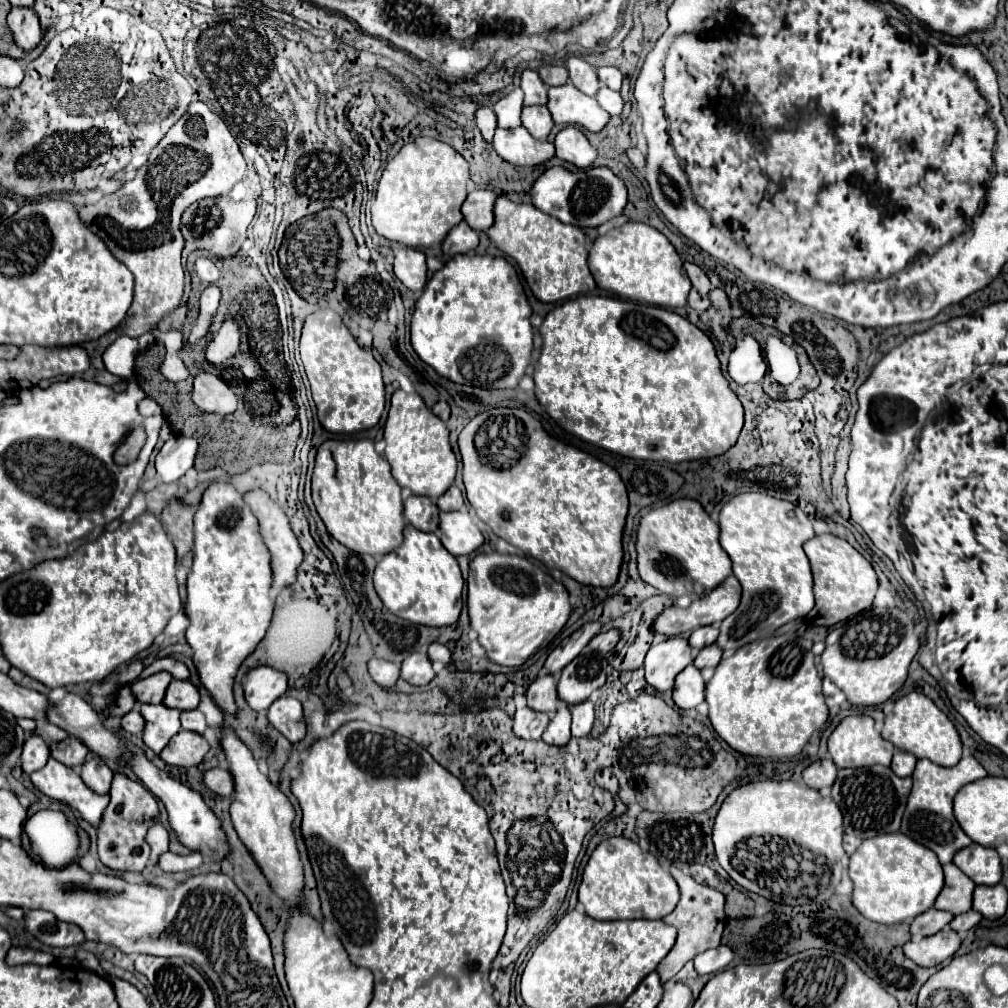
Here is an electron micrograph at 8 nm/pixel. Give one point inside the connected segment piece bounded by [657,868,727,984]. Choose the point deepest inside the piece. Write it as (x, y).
(699, 918)

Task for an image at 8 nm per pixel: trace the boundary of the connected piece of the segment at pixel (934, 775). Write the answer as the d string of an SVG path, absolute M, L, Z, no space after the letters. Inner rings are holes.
M973 756L961 758L961 762L953 768L941 768L941 766L933 764L931 760L917 760L917 768L913 772L913 790L907 800L901 832L905 836L913 838L915 842L931 848L937 854L941 864L951 862L951 858L957 850L971 844L969 836L961 830L961 826L957 824L957 820L953 816L953 796L957 794L957 790L961 786L975 782L979 778L985 778L985 776L987 776L985 768Z

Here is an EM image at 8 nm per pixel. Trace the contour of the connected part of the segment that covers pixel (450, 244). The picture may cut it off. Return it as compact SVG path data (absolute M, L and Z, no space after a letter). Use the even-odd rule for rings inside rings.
M463 220L461 224L457 224L457 228L453 228L445 242L443 242L443 252L445 254L469 254L479 246L479 234Z

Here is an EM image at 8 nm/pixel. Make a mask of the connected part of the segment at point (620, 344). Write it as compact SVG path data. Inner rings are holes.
M577 296L553 308L541 328L543 350L535 366L535 396L569 434L599 448L645 460L683 462L725 454L743 428L743 406L721 372L711 338L683 316L607 296Z

